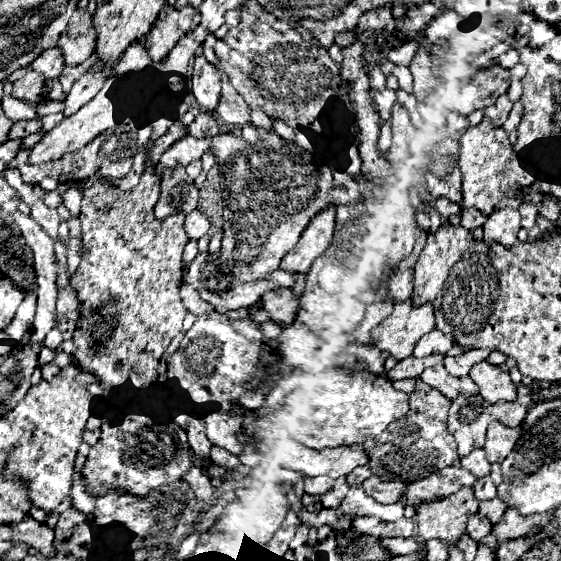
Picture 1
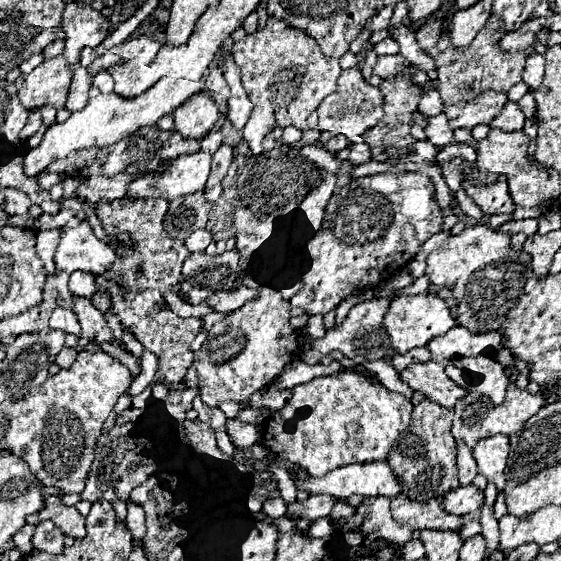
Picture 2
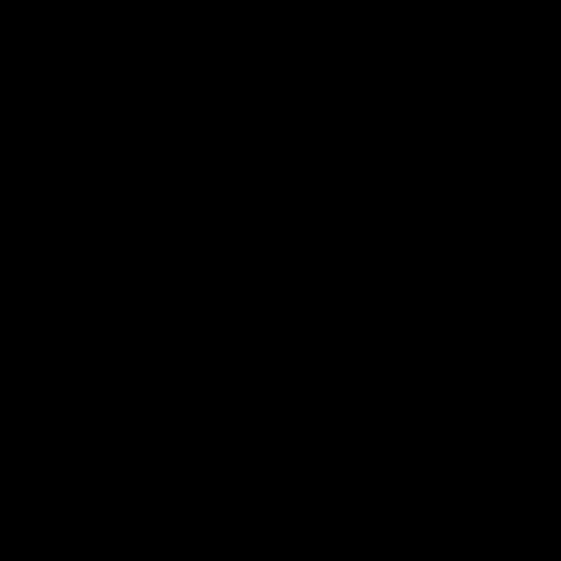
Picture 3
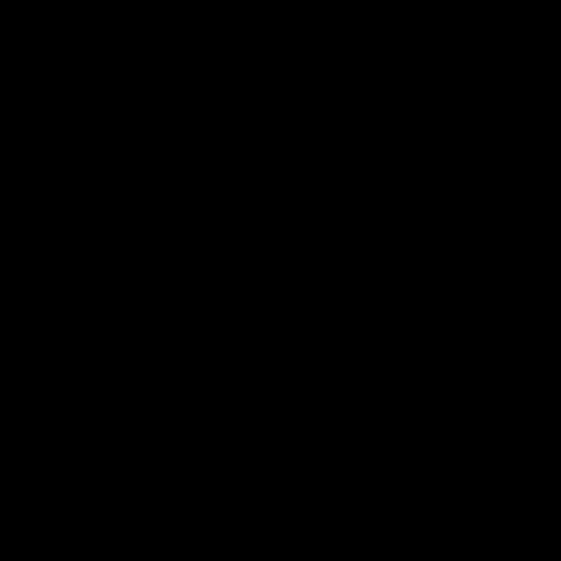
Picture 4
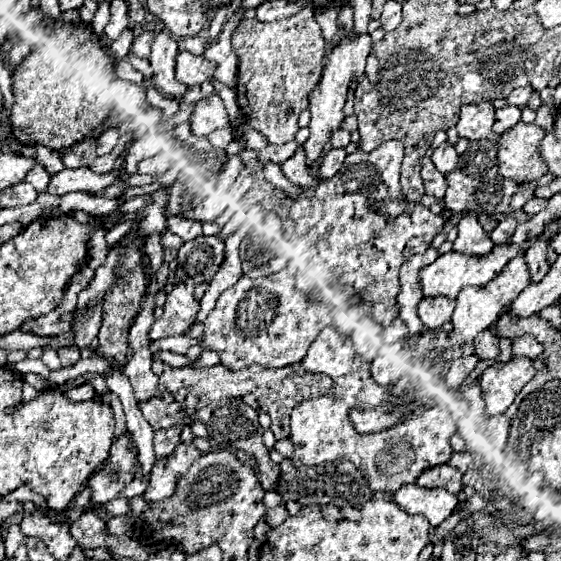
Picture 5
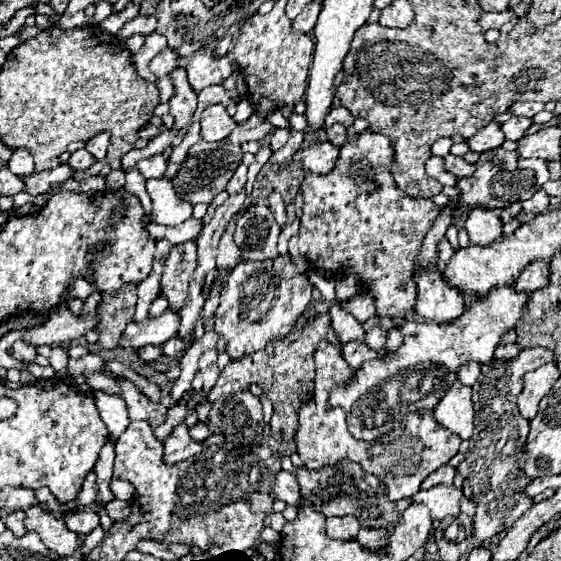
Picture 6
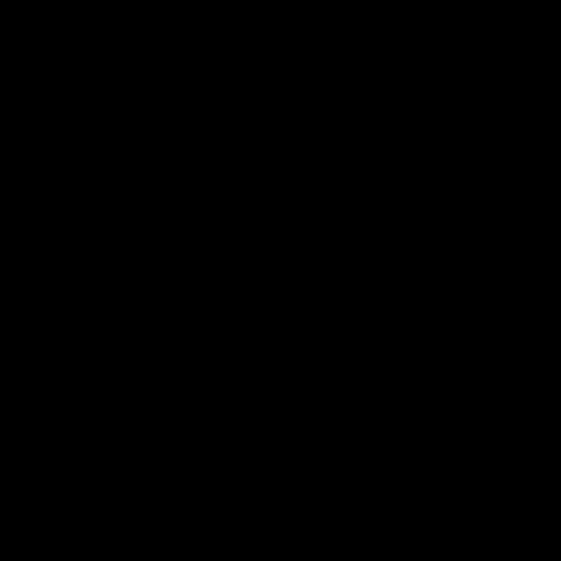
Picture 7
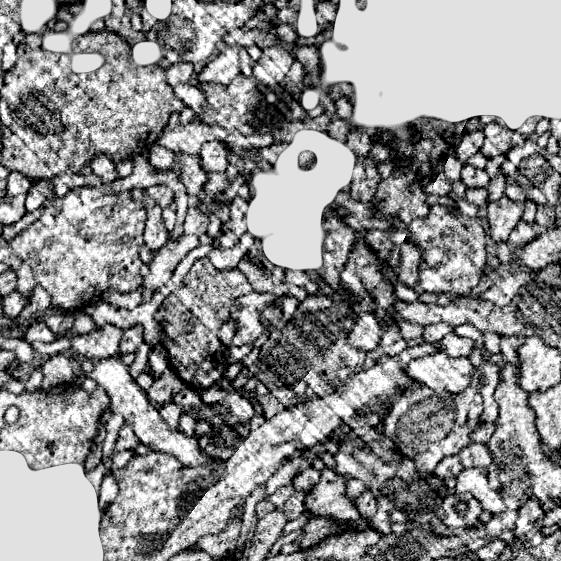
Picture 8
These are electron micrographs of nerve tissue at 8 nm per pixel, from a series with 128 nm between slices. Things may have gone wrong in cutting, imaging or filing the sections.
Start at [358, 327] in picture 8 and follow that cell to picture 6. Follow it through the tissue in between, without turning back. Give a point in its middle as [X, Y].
[354, 353]

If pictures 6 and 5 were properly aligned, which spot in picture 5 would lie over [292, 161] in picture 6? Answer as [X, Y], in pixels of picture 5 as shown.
[292, 170]

